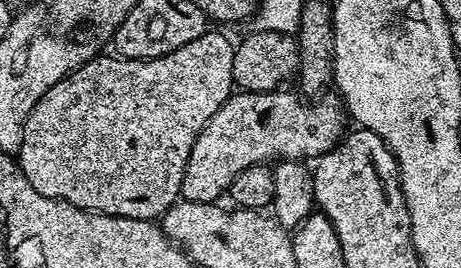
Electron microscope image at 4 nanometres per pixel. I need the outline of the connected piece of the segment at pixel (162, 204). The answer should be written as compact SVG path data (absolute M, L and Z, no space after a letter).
M208 31L201 35L201 39L193 39L193 43L185 43L185 47L177 47L169 55L154 57L148 61L129 61L118 55L111 57L92 56L80 69L70 73L61 83L49 87L45 95L41 95L39 102L33 107L29 119L23 128L23 142L17 154L19 167L22 169L25 179L41 191L41 195L52 197L58 201L68 201L82 209L89 209L96 213L104 213L110 217L128 217L129 219L141 219L142 221L155 221L162 218L163 213L180 200L183 191L183 176L189 163L189 151L193 151L193 143L197 143L197 135L217 115L227 98L233 92L235 80L233 79L233 59L235 58L235 45L223 33Z

